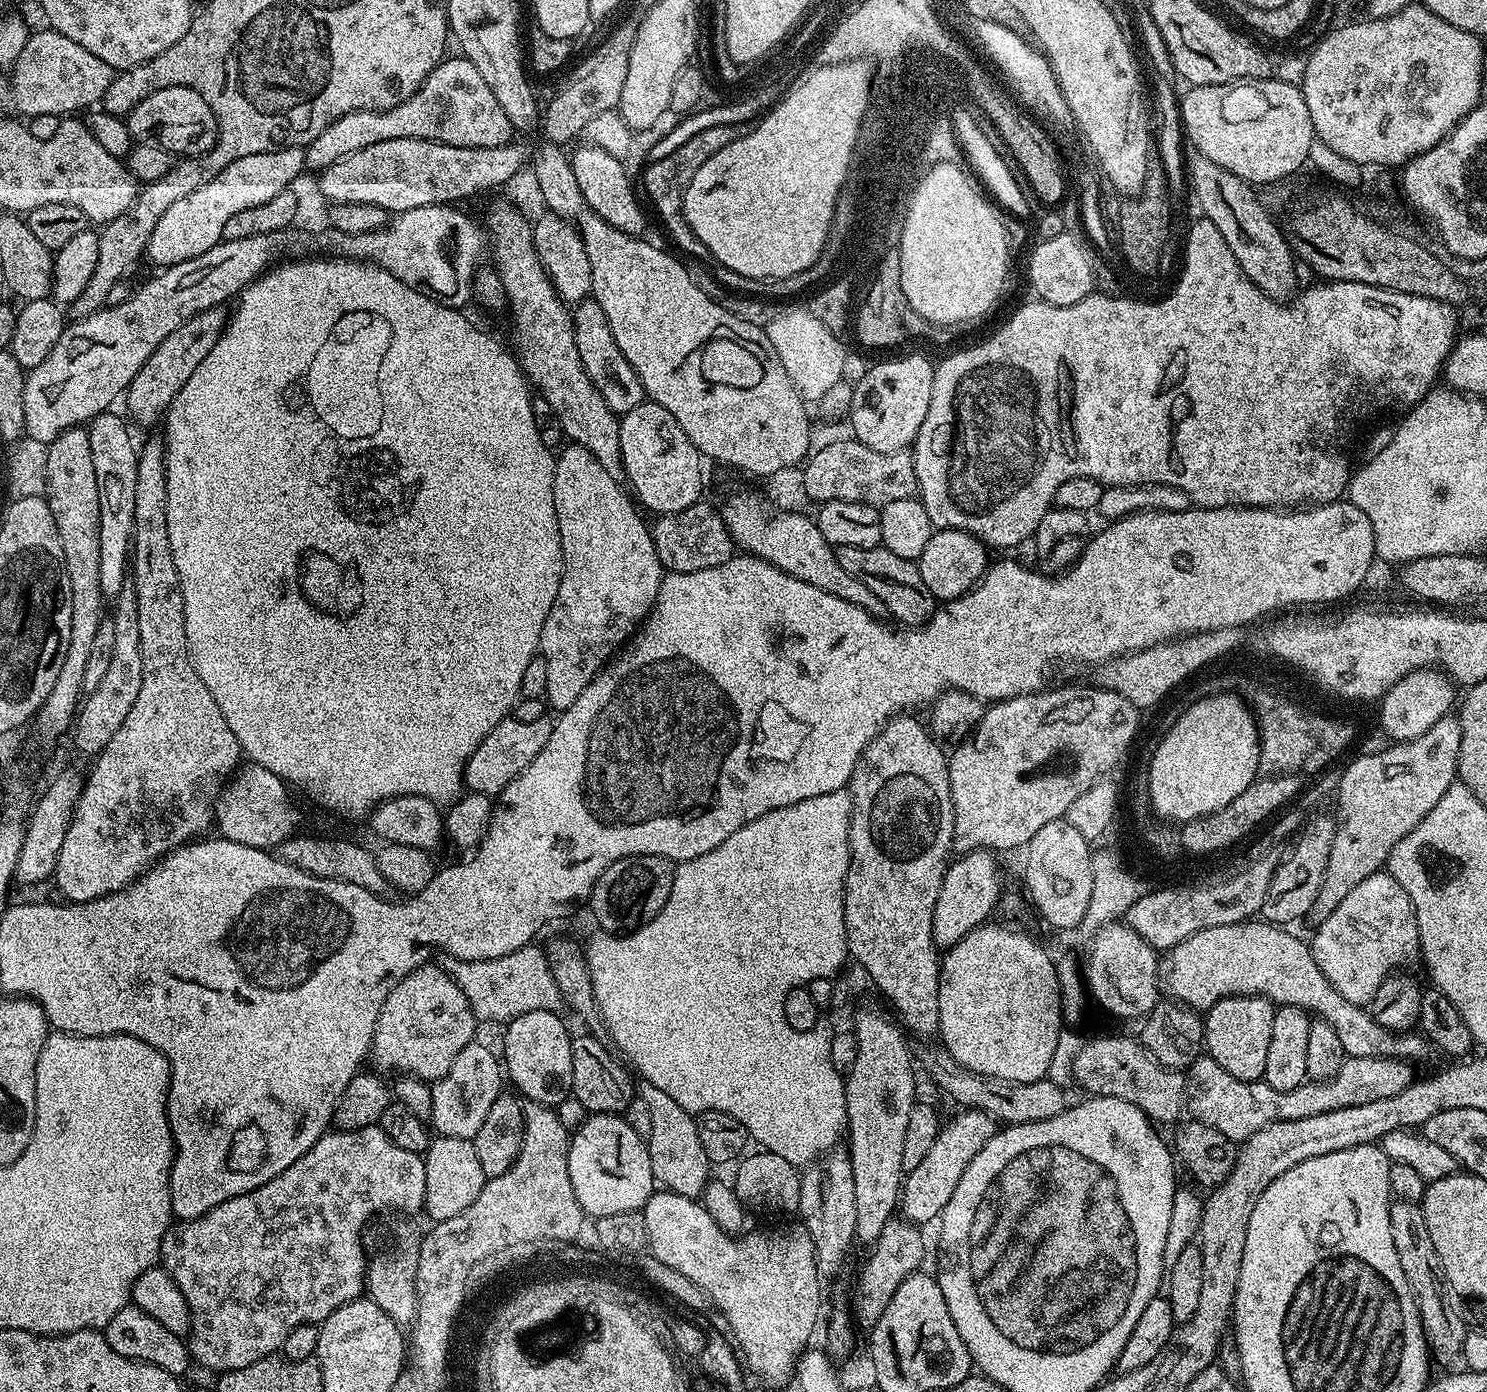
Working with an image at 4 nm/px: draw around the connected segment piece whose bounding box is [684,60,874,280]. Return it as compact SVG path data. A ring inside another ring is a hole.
M852 60L848 63L823 67L822 70L810 70L798 77L795 83L780 96L775 107L763 117L765 120L757 128L753 127L742 138L738 138L738 142L730 142L730 146L718 150L718 154L714 154L714 158L709 158L698 169L698 174L694 174L694 178L690 178L684 191L684 217L690 230L694 230L694 234L698 234L698 238L704 243L706 250L710 250L710 254L714 254L714 258L718 262L722 262L722 266L726 266L730 270L738 270L738 274L746 274L750 278L769 280L798 274L819 258L833 227L836 200L848 177L849 169L853 165L856 139L860 133L861 124L869 112L870 93L873 91L874 84L871 79L868 81L868 74L870 78L870 68L865 61Z

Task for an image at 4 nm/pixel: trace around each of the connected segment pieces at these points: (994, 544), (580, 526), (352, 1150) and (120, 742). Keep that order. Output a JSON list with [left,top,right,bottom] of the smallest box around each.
[[910,218,1458,549],[539,443,666,713],[159,1127,426,1374],[54,436,242,904]]

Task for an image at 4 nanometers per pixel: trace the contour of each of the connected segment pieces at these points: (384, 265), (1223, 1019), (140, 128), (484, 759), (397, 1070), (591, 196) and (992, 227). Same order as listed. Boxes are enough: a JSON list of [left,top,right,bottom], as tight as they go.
[[318,204,486,309],[1204,996,1277,1080],[126,86,218,158],[464,715,553,797],[370,962,478,1082],[570,142,645,236],[898,164,1008,326]]

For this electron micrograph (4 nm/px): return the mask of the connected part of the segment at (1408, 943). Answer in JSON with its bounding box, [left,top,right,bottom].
[1310,870,1420,1006]

